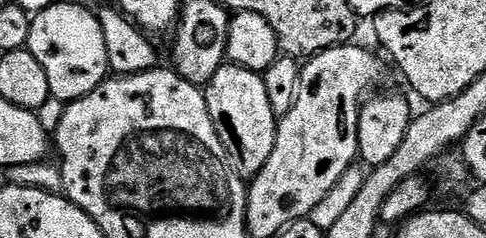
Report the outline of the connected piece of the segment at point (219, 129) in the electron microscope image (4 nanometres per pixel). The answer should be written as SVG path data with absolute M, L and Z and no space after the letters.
M223 64L212 76L204 93L208 104L208 116L212 116L216 136L220 136L220 144L224 144L224 152L229 156L232 168L242 179L252 180L258 175L260 168L264 168L264 164L268 164L268 156L272 156L272 148L278 135L278 122L272 112L272 104L268 104L268 92L264 88L261 73Z

